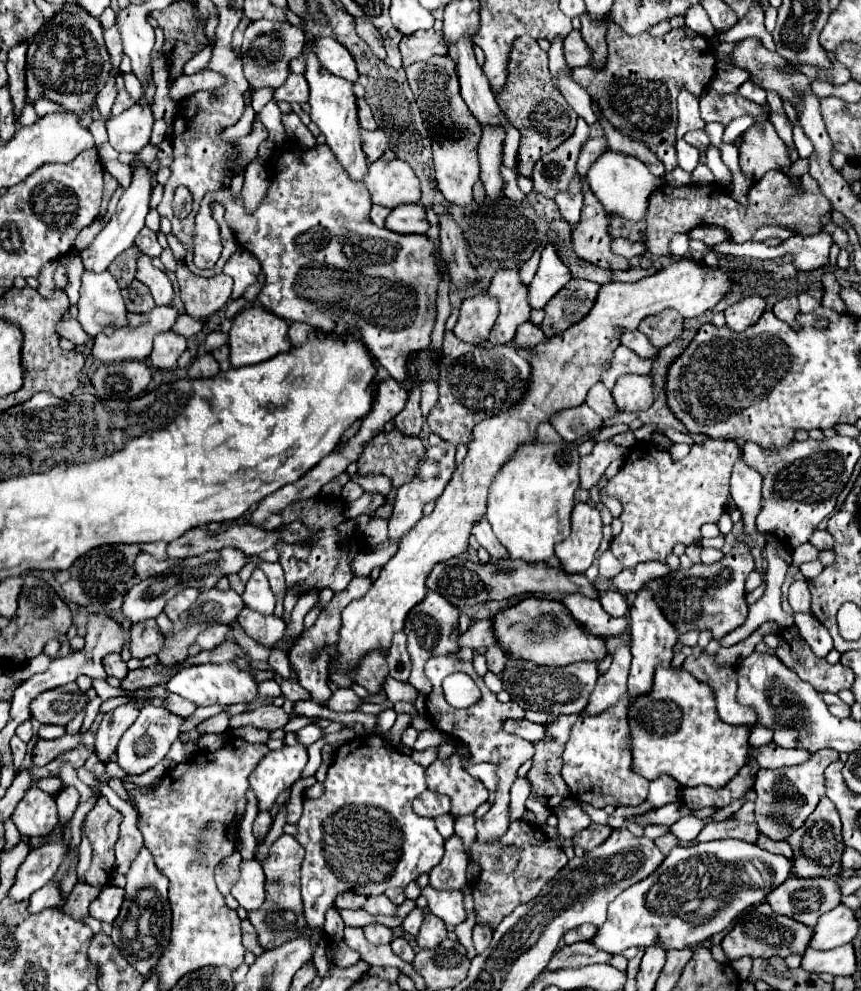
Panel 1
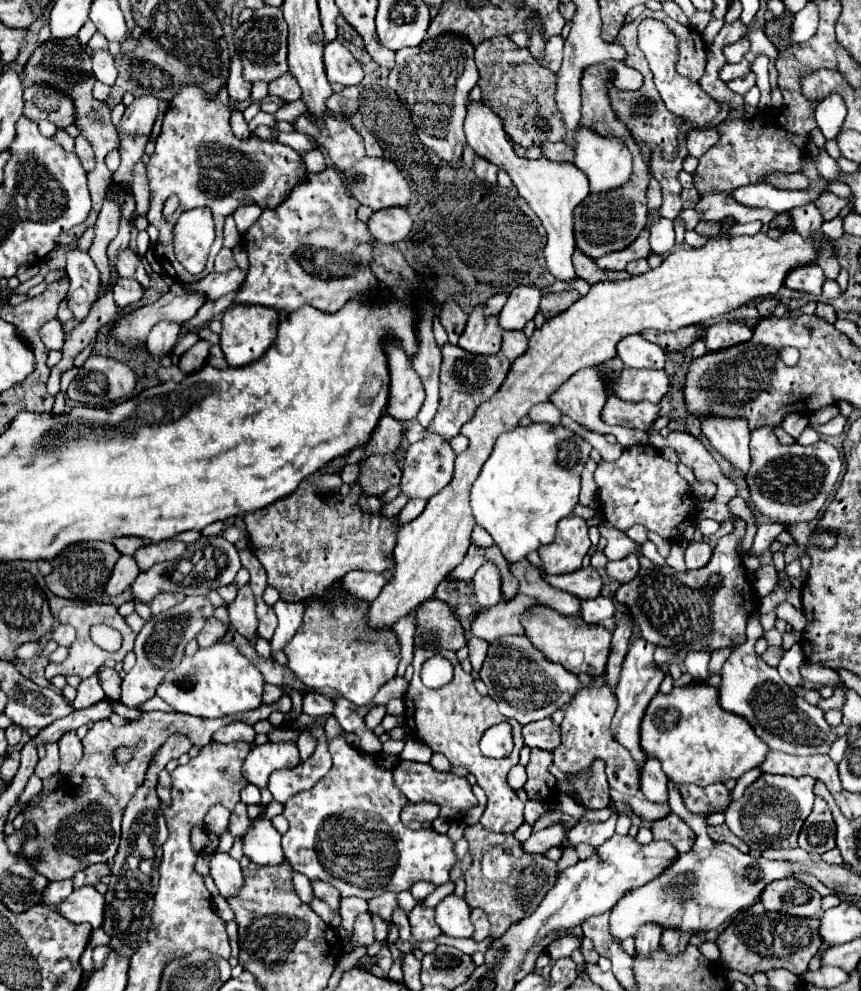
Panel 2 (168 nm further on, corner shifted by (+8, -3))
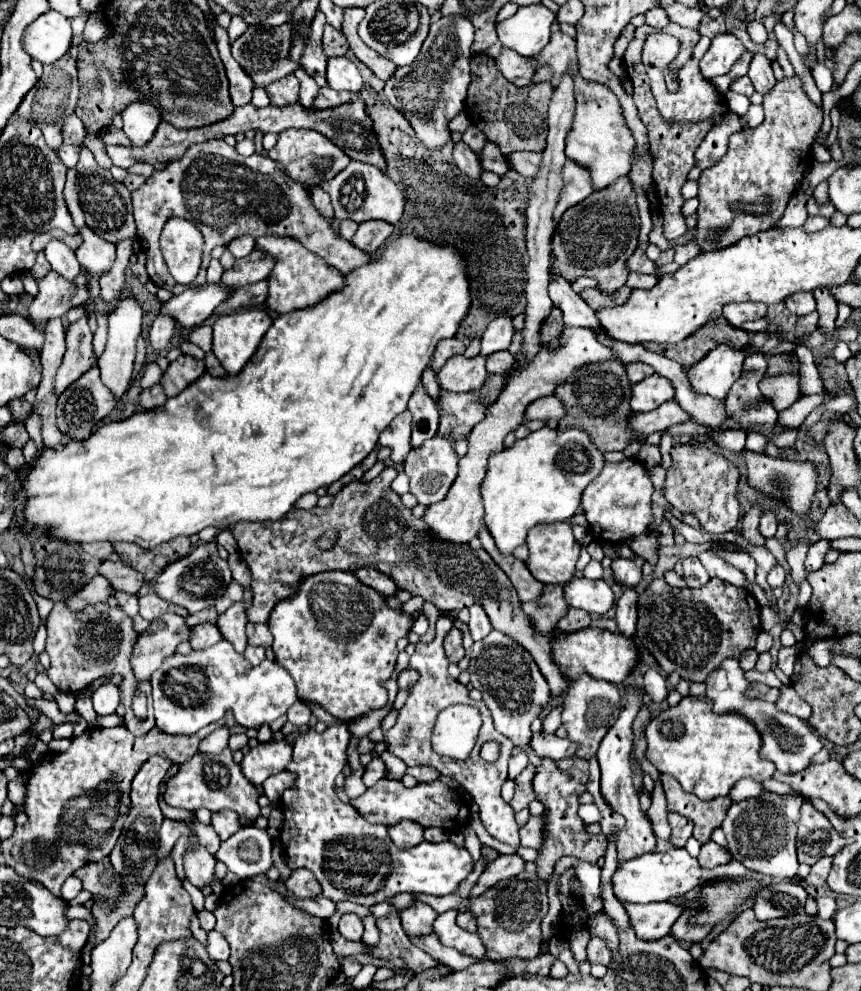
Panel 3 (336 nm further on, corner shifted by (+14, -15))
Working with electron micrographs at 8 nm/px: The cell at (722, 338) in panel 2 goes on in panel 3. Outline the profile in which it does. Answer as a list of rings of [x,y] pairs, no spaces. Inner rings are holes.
[[[718,344],[712,352],[708,352],[708,356],[704,356],[704,360],[698,360],[688,370],[692,388],[702,394],[724,398],[730,386],[738,380],[744,360],[746,352],[728,344]]]

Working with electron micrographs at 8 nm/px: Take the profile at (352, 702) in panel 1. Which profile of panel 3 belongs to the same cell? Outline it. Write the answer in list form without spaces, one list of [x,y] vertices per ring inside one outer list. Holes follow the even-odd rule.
[[[300,700],[296,704],[292,704],[292,708],[288,710],[288,722],[292,722],[294,726],[304,726],[310,722],[310,718],[312,718],[312,712]]]

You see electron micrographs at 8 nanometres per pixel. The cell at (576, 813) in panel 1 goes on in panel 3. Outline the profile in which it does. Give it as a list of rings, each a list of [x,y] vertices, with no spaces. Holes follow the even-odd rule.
[[[512,854],[512,856],[500,856],[498,860],[494,860],[492,864],[486,866],[484,874],[478,878],[474,890],[472,890],[472,896],[478,896],[482,894],[484,890],[488,890],[490,886],[494,886],[498,880],[504,880],[504,878],[510,878],[510,876],[516,876],[524,870],[526,866],[526,860],[520,858],[518,854]]]

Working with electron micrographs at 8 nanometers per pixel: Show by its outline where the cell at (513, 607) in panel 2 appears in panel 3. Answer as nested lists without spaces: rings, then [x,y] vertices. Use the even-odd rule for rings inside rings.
[[[562,584],[560,586],[546,586],[542,598],[536,602],[526,602],[522,604],[526,616],[532,622],[534,632],[540,634],[550,634],[552,628],[556,628],[558,620],[564,616],[564,612],[568,610],[568,604],[564,600],[562,594]]]

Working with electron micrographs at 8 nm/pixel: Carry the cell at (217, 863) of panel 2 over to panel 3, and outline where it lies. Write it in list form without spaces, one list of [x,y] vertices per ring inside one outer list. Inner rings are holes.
[[[186,848],[186,854],[184,854],[184,870],[186,870],[186,878],[198,886],[198,888],[204,888],[204,886],[210,886],[212,894],[216,896],[222,896],[224,892],[224,884],[222,880],[214,880],[214,856],[204,848]]]

